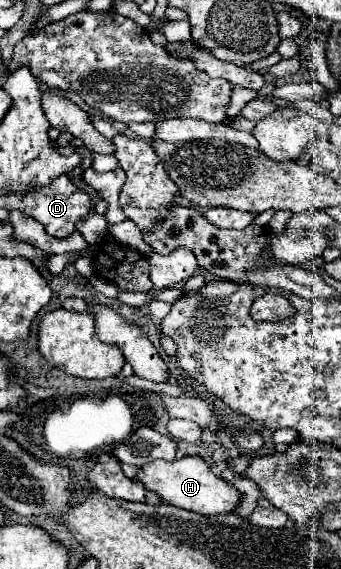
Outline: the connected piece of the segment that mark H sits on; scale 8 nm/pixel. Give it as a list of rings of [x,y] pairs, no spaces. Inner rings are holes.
[[[182,457],[176,461],[150,461],[144,467],[138,469],[134,481],[142,483],[148,491],[154,491],[162,503],[168,505],[176,505],[180,509],[186,511],[194,511],[200,515],[220,515],[220,513],[232,513],[236,509],[236,505],[240,503],[240,495],[238,491],[222,481],[220,477],[216,477],[210,469],[210,465],[200,459],[200,457]]]

